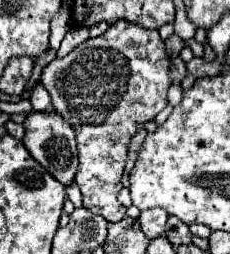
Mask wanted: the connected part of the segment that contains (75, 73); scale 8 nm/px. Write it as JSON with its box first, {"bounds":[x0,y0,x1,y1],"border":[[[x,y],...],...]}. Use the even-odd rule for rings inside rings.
{"bounds":[41,20,169,222],"border":[[[117,20],[107,28],[103,36],[89,38],[67,56],[55,58],[43,68],[41,84],[53,100],[53,108],[71,124],[77,134],[79,146],[79,172],[75,184],[81,188],[83,206],[95,214],[101,214],[105,220],[119,222],[125,218],[127,208],[117,202],[117,194],[123,188],[121,176],[125,172],[129,142],[149,120],[153,120],[167,106],[167,88],[169,80],[169,56],[165,52],[164,41],[157,30],[147,30],[127,20]]]}

